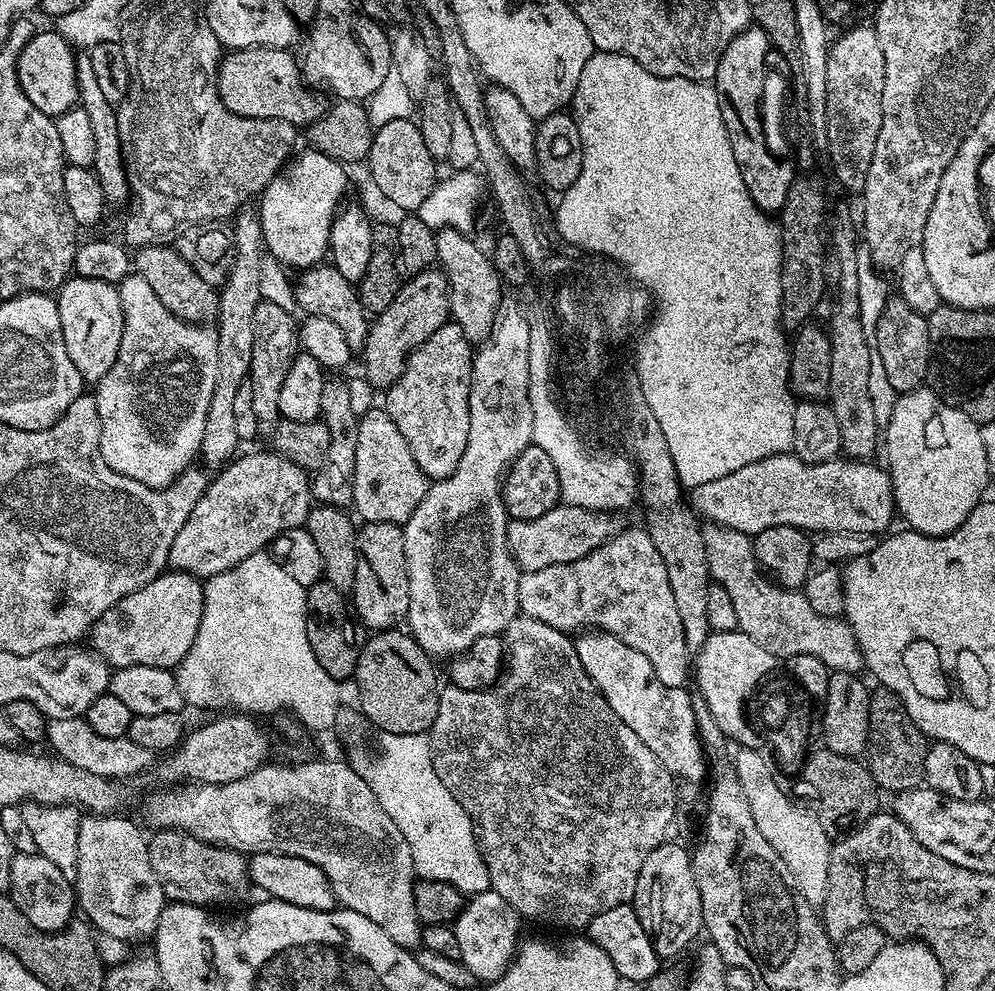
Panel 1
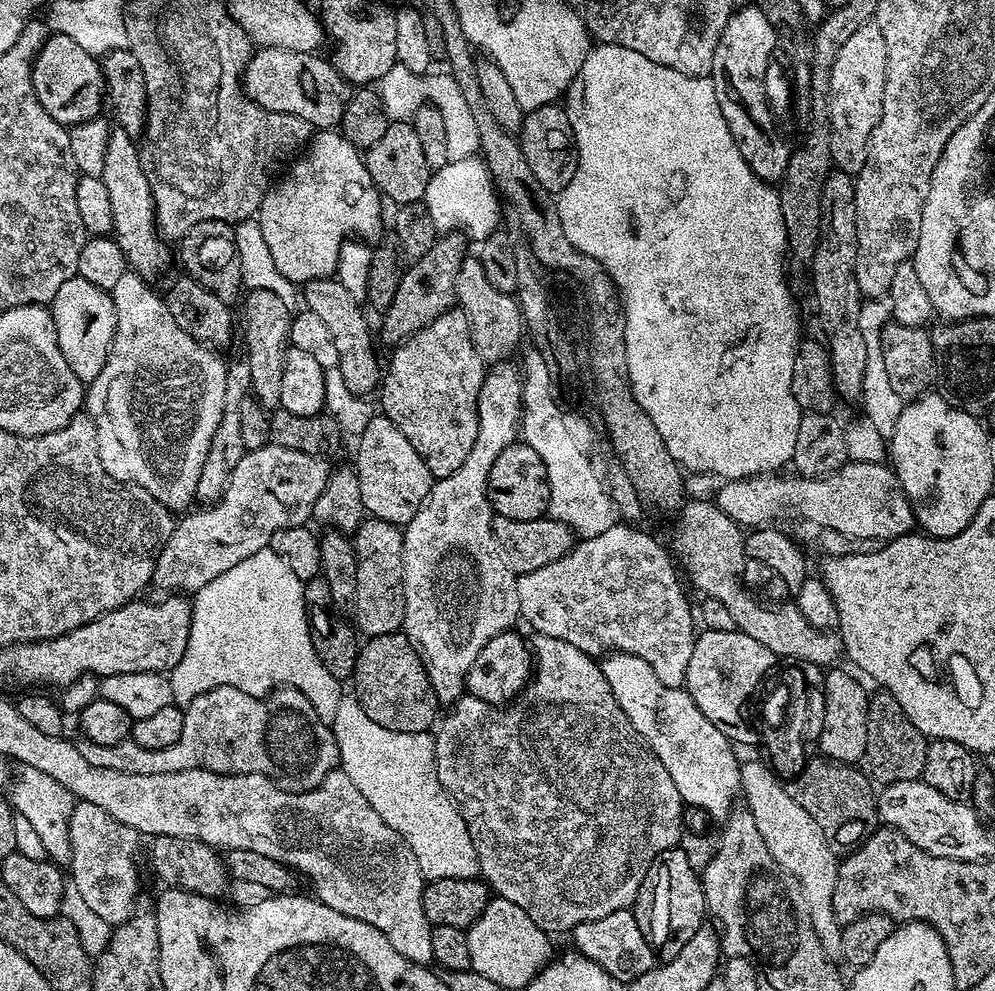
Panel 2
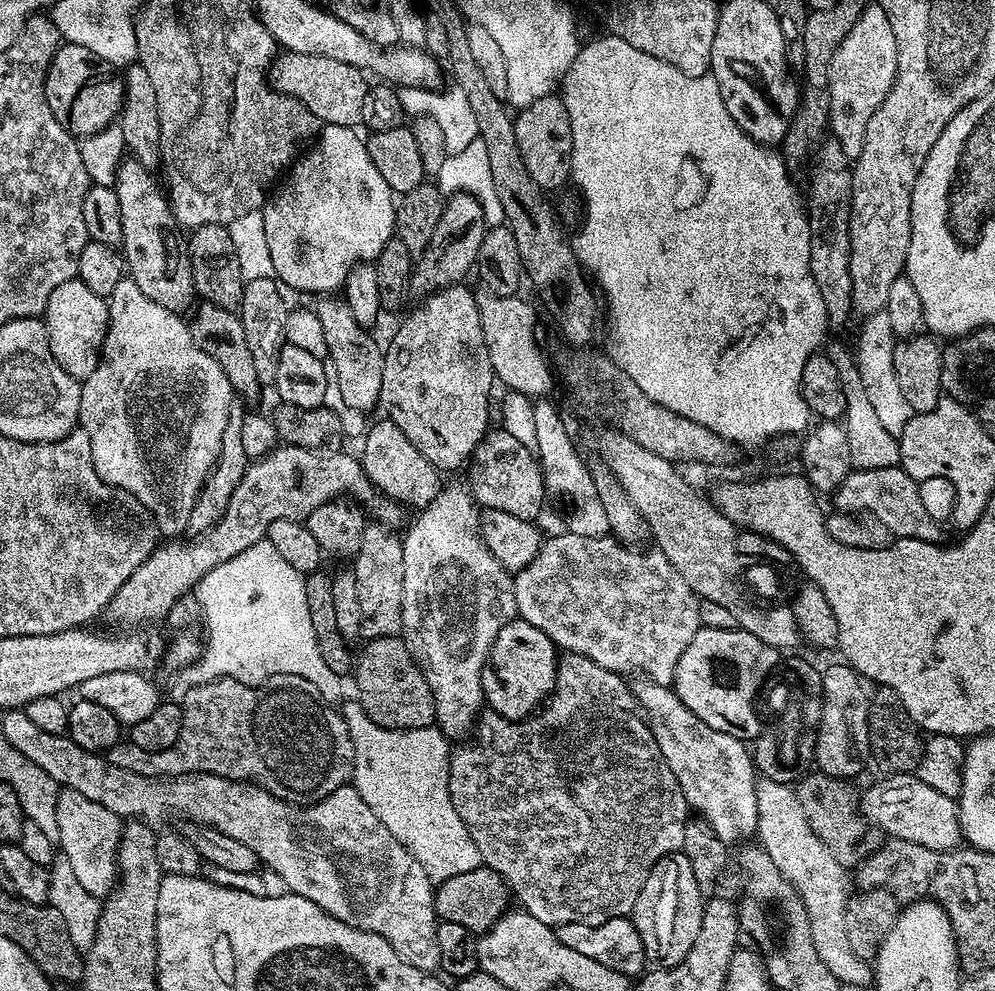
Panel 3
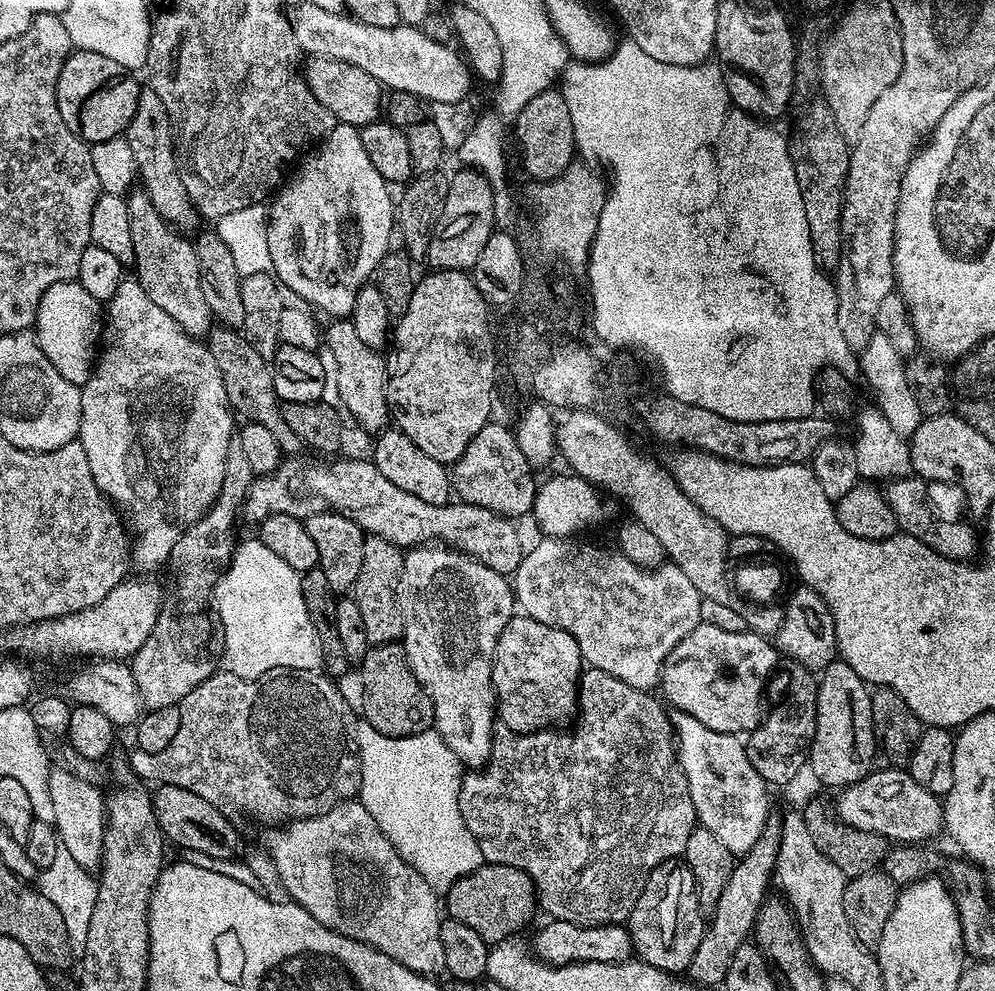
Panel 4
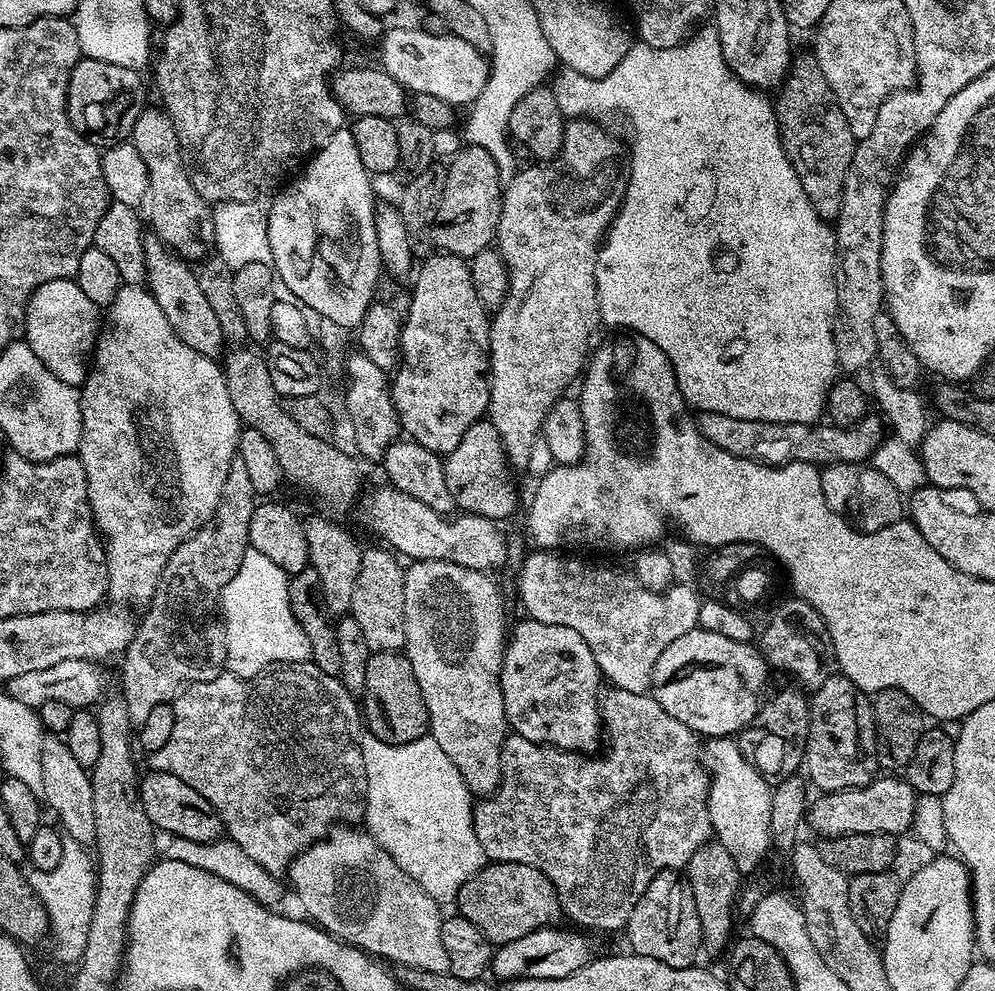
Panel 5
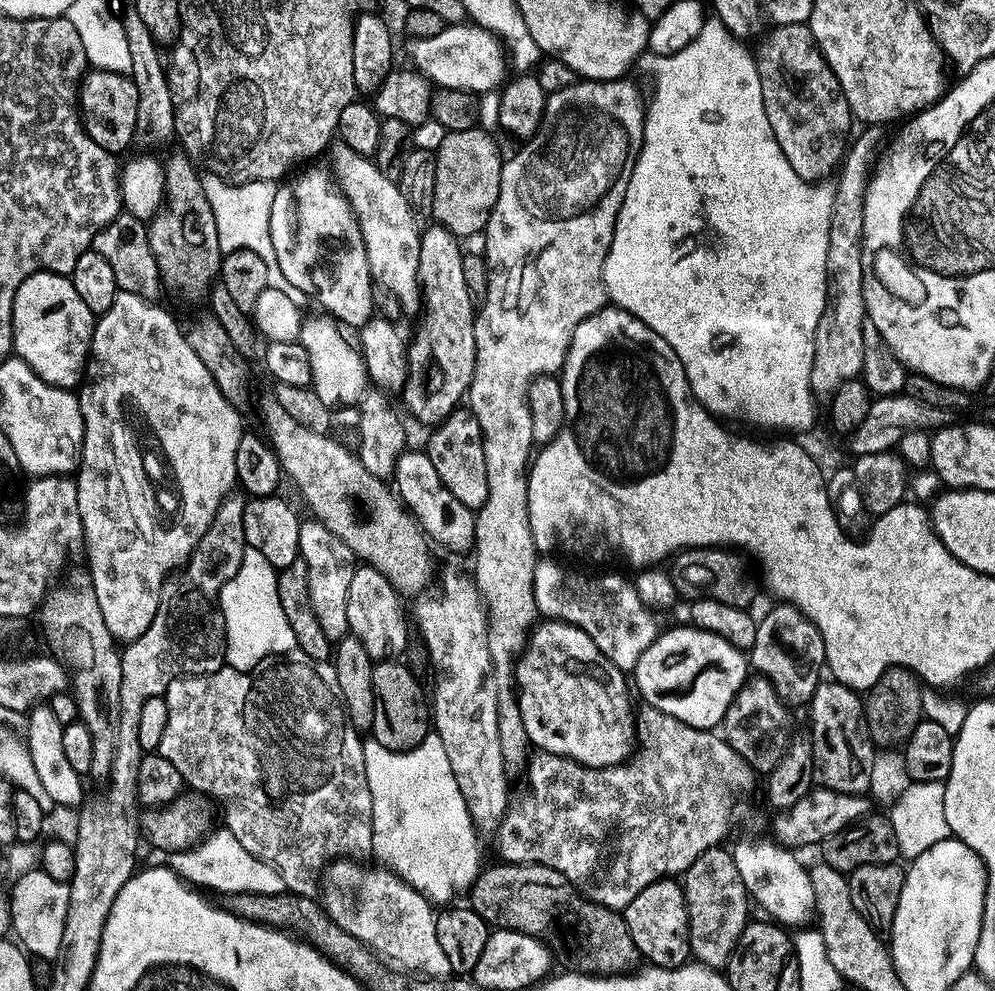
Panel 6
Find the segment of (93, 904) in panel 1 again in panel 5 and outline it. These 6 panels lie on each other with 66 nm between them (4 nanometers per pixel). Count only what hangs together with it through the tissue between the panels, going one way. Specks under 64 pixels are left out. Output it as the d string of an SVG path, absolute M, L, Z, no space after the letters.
M56 734L45 735L42 742L42 786L44 787L43 803L52 807L57 816L59 827L69 841L76 844L91 845L96 838L94 822L94 790L89 769L74 762L74 754L64 745L63 739Z

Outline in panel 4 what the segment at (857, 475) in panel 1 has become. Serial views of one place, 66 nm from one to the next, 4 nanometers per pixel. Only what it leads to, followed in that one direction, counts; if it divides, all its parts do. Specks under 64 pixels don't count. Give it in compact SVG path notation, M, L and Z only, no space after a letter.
M905 476L891 479L884 488L885 500L895 516L897 527L907 536L918 538L930 550L942 554L951 560L971 561L977 555L979 533L967 521L940 520L930 508L926 498L927 481L917 476Z

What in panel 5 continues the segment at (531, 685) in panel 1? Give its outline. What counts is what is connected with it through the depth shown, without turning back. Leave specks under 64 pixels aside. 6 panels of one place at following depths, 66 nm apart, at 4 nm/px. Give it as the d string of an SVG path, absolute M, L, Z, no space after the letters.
M608 686L599 693L598 699L600 701L602 736L606 741L603 745L604 753L601 756L583 752L568 752L564 748L535 744L515 734L505 735L504 745L500 751L500 785L496 787L495 792L483 797L473 807L472 821L474 822L474 834L478 834L478 842L482 842L482 850L489 861L518 862L542 870L542 874L546 874L546 878L550 878L556 896L560 899L561 913L565 917L569 916L576 923L573 925L600 933L616 932L619 928L621 931L627 925L638 898L642 898L652 877L660 872L683 869L690 862L691 855L710 840L713 830L707 815L702 814L708 807L710 776L700 762L702 744L697 733L689 730L682 722L678 722L678 718L666 714L666 710L662 710L662 706L650 694Z

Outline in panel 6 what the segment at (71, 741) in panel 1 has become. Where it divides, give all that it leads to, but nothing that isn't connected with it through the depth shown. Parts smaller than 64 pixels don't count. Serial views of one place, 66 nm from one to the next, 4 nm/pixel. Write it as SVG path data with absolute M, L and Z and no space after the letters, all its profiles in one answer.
M303 654L270 656L255 664L249 672L240 672L236 668L225 666L209 676L179 676L177 680L170 682L163 697L170 710L170 718L167 719L166 731L162 734L158 755L174 765L174 770L182 774L189 789L197 788L198 791L213 796L218 803L224 804L223 827L230 829L234 838L238 838L238 842L242 842L242 846L246 846L246 850L250 850L254 858L274 866L274 870L282 874L287 891L297 896L312 896L314 880L312 884L311 876L316 870L318 872L325 862L335 858L364 858L367 857L364 855L372 852L372 799L366 778L364 740L348 717L335 670L329 661L312 660Z

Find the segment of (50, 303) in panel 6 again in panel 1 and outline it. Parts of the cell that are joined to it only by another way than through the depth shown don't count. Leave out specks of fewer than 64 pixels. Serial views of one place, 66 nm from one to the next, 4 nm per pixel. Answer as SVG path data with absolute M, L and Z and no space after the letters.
M73 275L58 289L55 302L58 318L62 318L62 338L66 342L66 354L70 354L70 362L78 366L85 382L98 382L106 370L114 366L114 358L118 358L118 346L122 346L124 315L119 287L110 282L98 282L98 278Z

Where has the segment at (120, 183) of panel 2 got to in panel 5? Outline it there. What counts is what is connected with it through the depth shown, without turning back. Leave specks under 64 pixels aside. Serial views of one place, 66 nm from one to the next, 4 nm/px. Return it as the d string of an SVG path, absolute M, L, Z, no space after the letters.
M155 234L145 235L144 254L148 293L152 295L154 302L158 302L158 306L162 306L162 314L166 314L166 322L170 322L174 334L178 334L178 338L182 338L182 342L186 342L190 350L198 350L198 354L203 356L219 357L226 348L222 325L214 315L210 302L206 302L206 294L202 294L200 278L193 265Z

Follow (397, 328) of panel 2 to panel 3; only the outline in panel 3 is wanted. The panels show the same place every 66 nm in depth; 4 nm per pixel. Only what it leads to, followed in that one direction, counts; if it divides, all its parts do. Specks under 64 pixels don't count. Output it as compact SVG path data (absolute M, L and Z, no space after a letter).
M465 194L453 195L445 203L444 213L434 230L430 246L415 261L416 269L410 272L410 292L419 298L428 298L437 292L443 292L452 284L461 283L468 271L477 267L479 246L483 240L486 225L483 208L475 197Z

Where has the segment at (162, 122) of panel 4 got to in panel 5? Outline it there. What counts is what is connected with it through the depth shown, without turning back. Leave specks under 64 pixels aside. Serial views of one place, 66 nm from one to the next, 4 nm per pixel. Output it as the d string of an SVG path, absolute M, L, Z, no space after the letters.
M145 107L134 124L130 143L147 168L147 190L140 205L151 231L189 262L205 259L215 245L213 209L194 189L172 119L159 107Z

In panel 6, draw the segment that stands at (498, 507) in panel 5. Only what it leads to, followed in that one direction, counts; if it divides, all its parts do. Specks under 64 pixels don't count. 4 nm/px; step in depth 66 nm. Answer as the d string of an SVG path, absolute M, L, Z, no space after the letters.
M457 410L433 432L436 433L429 438L426 451L430 462L434 462L434 470L438 470L438 478L442 478L446 490L450 490L462 506L479 510L488 501L488 479L484 435L478 426L478 418L474 418L471 411Z

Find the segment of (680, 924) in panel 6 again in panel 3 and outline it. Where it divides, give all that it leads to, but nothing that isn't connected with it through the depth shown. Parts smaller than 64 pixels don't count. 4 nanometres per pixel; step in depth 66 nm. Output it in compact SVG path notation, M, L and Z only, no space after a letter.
M671 852L650 869L630 918L642 938L645 957L655 967L673 968L690 954L690 946L694 946L694 938L702 930L705 903L705 893L698 886L690 859L684 852Z

